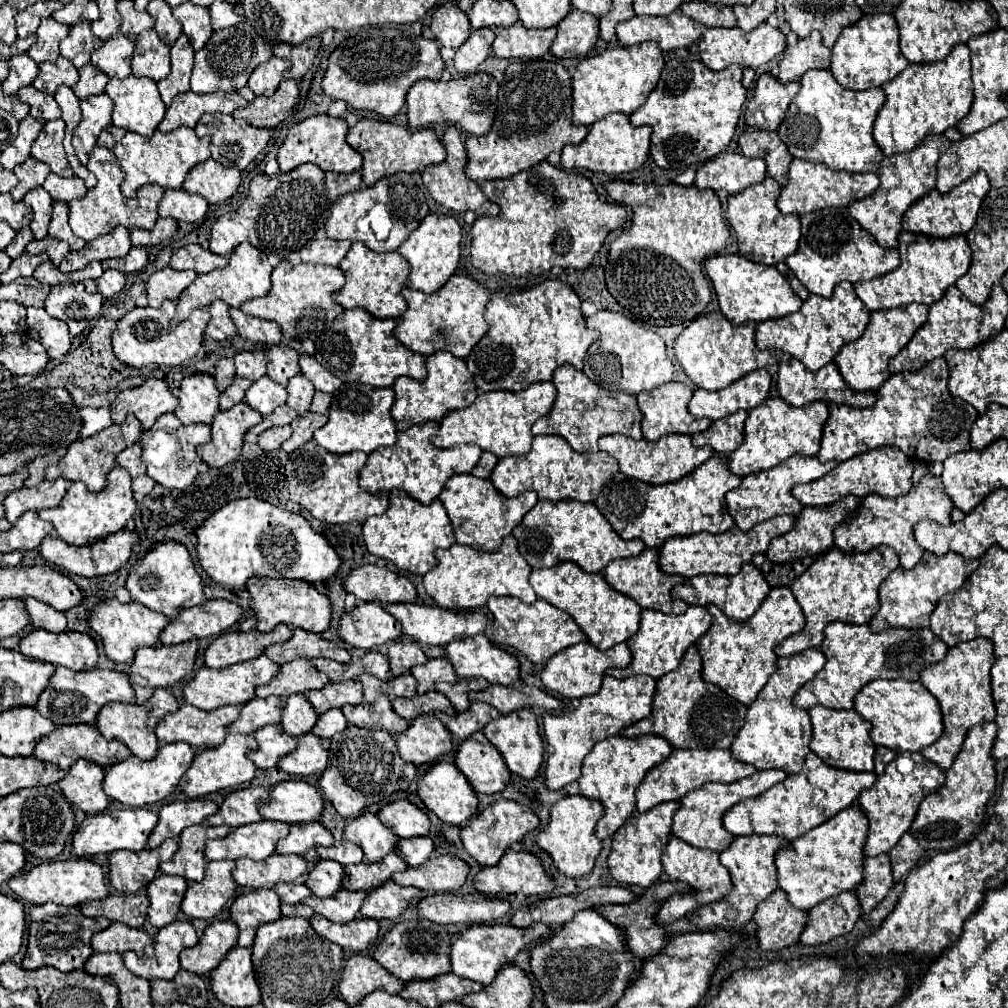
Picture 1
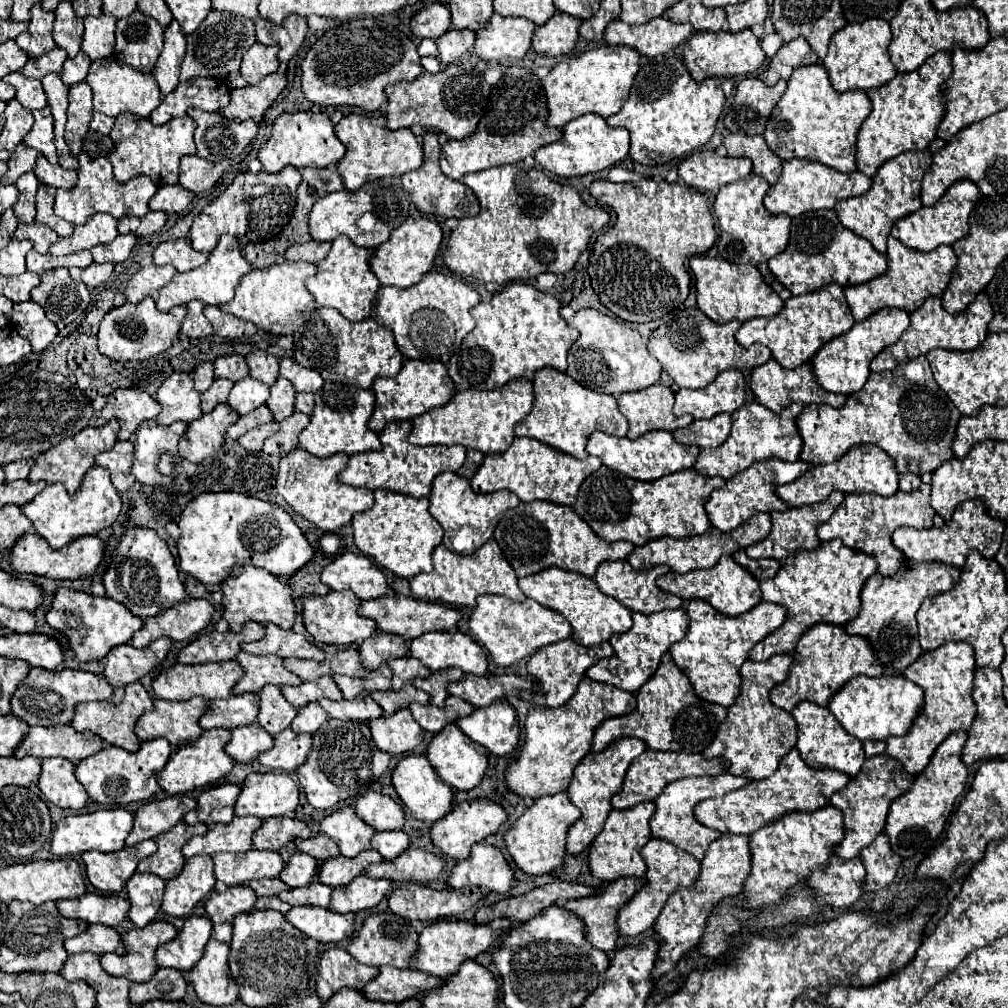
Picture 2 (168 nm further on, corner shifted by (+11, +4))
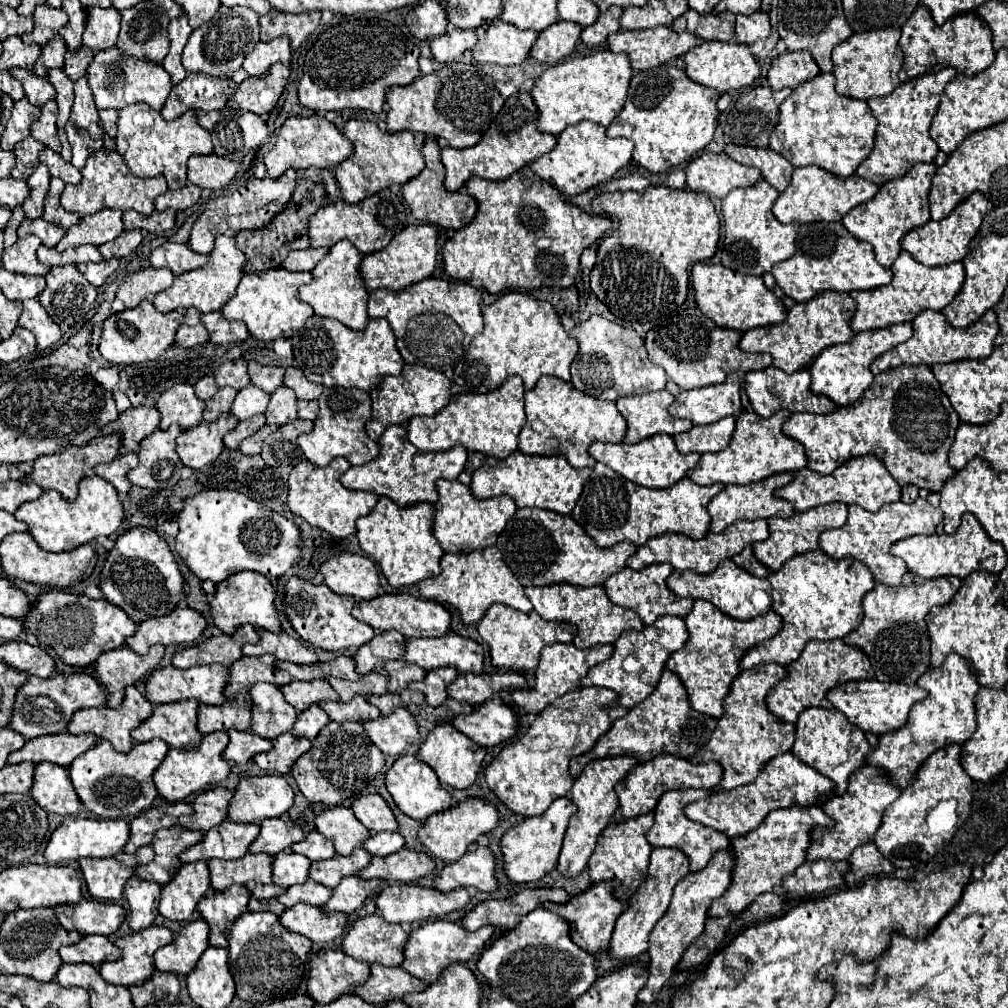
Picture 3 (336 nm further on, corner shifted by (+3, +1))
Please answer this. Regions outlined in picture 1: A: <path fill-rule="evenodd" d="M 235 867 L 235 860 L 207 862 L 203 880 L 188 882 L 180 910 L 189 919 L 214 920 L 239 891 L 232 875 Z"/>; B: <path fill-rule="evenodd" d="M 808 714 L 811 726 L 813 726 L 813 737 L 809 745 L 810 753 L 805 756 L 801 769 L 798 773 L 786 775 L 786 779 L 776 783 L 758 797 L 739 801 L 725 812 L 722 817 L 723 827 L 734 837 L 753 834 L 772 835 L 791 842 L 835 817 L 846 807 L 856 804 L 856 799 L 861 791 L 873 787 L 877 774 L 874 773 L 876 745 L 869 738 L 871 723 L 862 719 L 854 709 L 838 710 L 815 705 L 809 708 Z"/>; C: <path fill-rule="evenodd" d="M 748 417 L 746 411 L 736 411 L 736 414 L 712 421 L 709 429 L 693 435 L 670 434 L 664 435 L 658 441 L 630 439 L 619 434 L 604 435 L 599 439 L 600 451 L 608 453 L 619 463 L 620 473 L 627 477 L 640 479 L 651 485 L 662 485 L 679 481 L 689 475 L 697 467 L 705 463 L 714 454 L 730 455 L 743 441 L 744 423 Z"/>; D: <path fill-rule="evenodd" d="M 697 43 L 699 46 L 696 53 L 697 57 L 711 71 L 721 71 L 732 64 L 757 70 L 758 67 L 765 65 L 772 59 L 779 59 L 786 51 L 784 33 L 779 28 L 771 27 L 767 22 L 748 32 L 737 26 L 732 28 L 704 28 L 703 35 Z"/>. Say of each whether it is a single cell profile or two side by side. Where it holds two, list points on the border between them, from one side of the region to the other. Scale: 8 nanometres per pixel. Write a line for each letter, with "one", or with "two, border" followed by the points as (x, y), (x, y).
A: one
B: two, border (810, 752), (836, 768), (873, 772)
C: two, border (690, 436), (694, 446), (709, 445), (715, 452)
D: one

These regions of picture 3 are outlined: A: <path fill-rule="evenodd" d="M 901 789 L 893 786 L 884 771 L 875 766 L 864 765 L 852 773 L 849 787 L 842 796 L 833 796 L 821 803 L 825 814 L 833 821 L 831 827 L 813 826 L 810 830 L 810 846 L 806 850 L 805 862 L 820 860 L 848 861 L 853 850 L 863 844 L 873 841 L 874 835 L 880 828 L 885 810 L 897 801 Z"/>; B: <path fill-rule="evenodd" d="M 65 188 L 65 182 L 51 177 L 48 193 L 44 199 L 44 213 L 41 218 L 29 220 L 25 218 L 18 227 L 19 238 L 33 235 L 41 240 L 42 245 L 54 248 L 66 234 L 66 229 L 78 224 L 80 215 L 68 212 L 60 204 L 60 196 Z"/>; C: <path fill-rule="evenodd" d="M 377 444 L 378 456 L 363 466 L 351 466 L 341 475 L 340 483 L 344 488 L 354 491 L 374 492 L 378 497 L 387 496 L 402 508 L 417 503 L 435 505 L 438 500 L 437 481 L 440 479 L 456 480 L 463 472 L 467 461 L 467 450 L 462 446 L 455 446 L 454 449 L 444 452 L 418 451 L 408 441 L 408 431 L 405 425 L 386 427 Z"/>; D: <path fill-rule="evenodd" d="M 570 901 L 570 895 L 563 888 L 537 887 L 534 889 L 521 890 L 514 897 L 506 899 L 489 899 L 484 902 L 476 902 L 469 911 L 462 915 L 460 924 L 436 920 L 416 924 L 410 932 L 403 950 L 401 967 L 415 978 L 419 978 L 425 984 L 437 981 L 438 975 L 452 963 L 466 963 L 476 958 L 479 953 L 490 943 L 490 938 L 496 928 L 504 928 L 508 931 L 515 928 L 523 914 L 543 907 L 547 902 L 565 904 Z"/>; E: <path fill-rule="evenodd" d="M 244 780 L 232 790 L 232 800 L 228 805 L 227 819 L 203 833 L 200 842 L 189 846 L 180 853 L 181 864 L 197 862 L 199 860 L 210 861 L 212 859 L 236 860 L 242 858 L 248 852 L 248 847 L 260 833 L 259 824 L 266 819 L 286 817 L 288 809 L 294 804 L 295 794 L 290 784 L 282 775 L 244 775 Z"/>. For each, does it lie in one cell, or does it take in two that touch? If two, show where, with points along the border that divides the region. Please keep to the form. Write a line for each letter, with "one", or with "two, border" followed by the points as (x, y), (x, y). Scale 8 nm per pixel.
A: one
B: two, border (41, 217), (51, 223), (61, 225), (65, 229)
C: one
D: two, border (459, 924), (468, 930), (475, 930), (482, 925), (488, 924), (495, 928)
E: two, border (227, 819), (243, 822), (258, 825)

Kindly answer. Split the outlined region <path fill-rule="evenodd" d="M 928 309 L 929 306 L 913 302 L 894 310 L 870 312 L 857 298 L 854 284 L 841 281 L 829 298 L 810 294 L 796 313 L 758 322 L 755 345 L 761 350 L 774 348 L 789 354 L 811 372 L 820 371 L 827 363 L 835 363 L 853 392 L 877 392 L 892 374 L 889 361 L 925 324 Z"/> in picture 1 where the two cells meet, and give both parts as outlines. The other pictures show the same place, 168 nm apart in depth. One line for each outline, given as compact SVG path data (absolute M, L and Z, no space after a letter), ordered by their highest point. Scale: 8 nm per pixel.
M841 281L835 286L829 298L810 294L801 308L785 317L758 322L755 331L757 348L777 349L803 363L807 371L820 371L827 363L832 363L843 345L858 339L865 331L871 312L855 294L854 284Z
M910 303L894 310L879 310L871 312L870 321L857 340L843 345L835 355L832 363L839 368L839 373L847 387L853 392L877 392L877 389L889 379L888 364L892 357L911 341L911 338L927 320L929 306Z

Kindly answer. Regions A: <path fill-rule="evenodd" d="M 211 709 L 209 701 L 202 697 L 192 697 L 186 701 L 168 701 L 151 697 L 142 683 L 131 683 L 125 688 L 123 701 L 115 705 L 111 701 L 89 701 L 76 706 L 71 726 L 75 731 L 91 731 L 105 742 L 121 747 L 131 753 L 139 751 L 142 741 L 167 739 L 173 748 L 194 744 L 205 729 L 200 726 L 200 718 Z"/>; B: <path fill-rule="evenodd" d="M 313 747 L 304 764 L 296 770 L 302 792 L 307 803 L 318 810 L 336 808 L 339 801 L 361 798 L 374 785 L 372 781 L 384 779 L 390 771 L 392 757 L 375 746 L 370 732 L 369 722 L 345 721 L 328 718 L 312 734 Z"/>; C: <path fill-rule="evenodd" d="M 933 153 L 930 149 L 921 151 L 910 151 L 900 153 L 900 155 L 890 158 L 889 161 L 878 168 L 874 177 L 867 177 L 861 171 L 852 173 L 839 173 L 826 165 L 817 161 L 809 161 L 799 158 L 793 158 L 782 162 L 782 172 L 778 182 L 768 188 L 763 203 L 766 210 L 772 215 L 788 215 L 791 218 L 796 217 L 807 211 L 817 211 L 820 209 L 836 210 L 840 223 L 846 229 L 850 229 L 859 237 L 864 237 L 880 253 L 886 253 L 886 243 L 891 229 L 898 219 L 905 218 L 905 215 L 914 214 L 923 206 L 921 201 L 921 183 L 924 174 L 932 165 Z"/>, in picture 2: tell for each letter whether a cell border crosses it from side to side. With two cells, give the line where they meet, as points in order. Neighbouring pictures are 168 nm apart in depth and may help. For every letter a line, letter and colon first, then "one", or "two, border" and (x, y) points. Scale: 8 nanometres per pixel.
A: two, border (154, 698), (153, 707), (144, 712), (137, 719), (134, 726), (135, 734), (141, 741)
B: one
C: two, border (871, 177), (871, 184), (864, 192), (857, 196), (844, 198), (834, 206), (835, 209)

